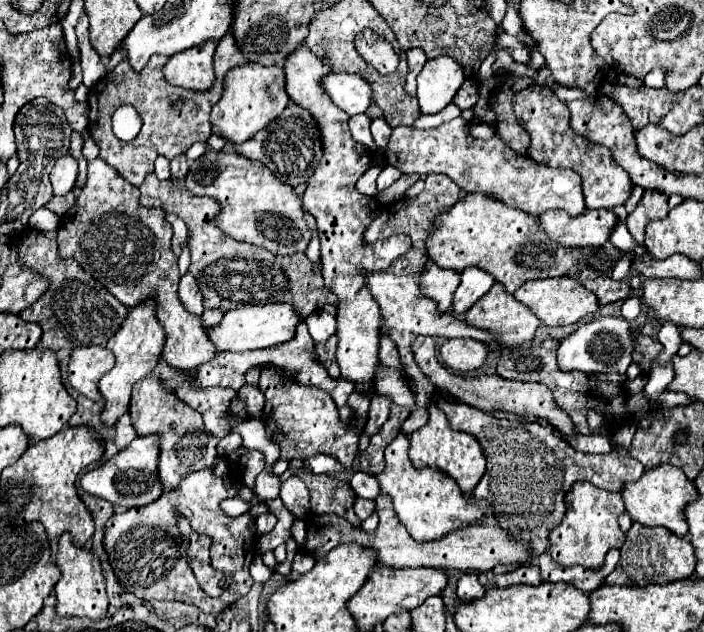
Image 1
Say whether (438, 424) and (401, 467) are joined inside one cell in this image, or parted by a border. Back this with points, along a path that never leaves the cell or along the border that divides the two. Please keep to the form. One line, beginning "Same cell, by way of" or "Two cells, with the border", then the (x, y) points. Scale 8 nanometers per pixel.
Two cells, with the border (408, 435), (408, 455), (411, 464), (416, 467), (435, 467), (439, 469), (453, 478), (459, 485), (461, 492), (469, 496)

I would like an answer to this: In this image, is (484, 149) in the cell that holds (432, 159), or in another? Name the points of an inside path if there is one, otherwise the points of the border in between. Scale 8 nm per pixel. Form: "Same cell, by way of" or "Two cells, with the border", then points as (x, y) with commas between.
Same cell, by way of (459, 153)

